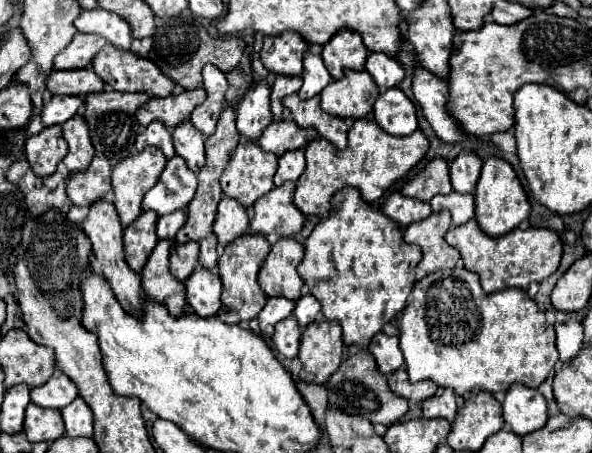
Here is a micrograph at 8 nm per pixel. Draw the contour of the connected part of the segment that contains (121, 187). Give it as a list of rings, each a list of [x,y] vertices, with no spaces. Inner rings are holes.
[[[147,146],[143,152],[113,166],[113,204],[123,226],[129,226],[141,214],[141,200],[157,182],[165,162],[159,148]]]

